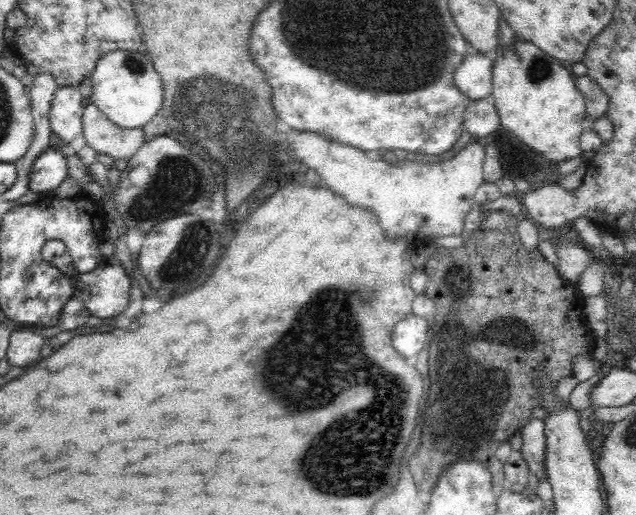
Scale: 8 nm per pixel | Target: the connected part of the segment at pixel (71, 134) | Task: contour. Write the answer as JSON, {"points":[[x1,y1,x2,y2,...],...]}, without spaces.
{"points":[[61,86,55,90,49,112,49,125,66,144,81,134,85,102,77,86]]}

